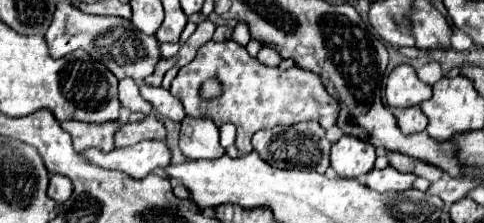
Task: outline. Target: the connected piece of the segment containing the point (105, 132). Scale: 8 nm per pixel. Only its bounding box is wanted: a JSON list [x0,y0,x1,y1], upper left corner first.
[62,121,122,153]

